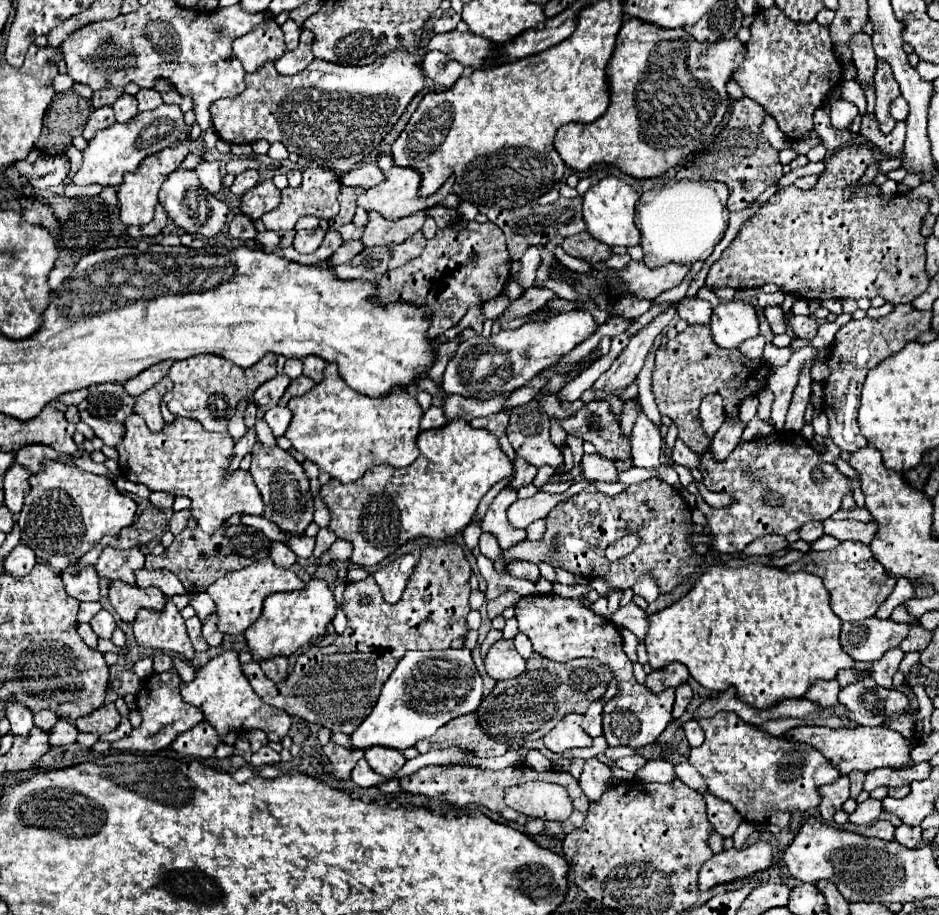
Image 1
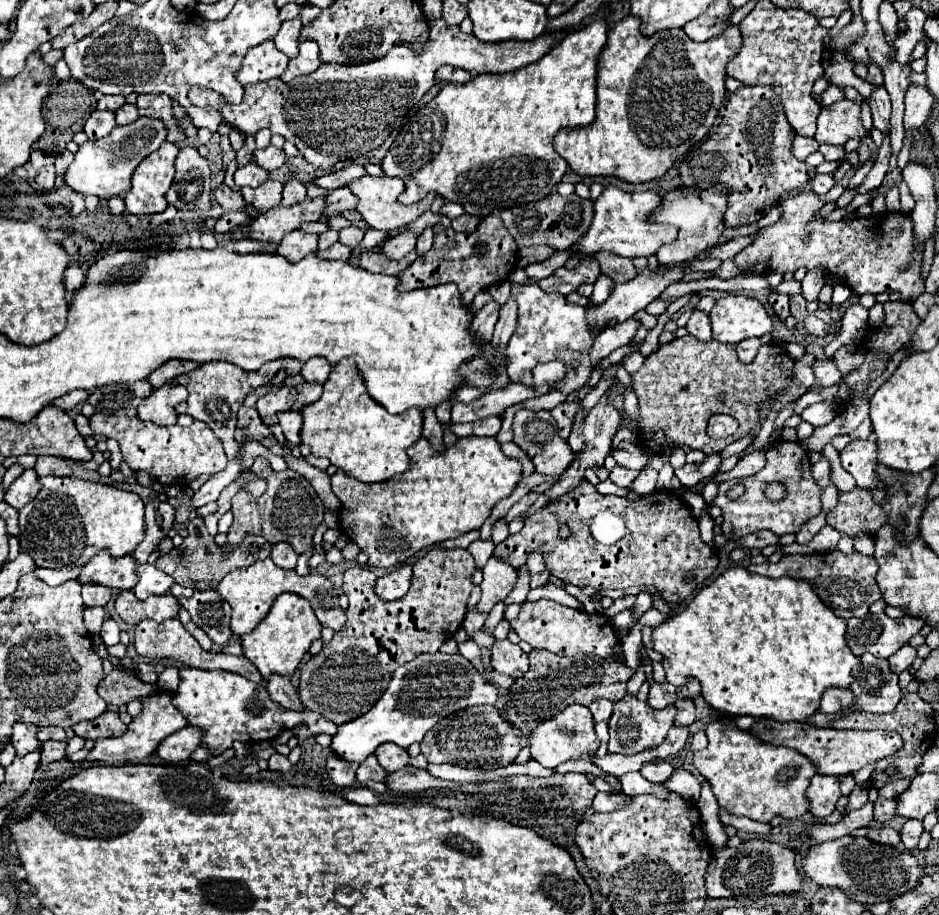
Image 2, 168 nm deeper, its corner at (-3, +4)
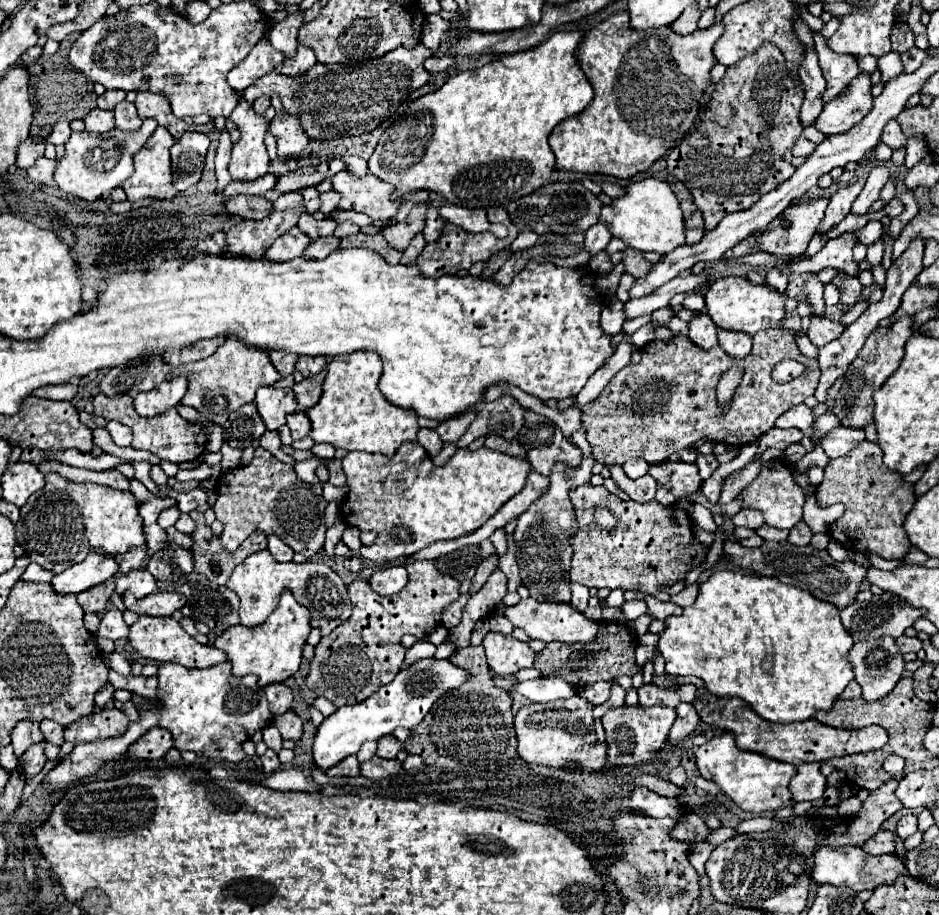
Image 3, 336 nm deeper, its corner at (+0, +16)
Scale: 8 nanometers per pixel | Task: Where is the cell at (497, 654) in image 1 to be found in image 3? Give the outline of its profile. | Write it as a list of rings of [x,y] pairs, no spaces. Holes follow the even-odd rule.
[[[489,632],[483,640],[489,668],[499,676],[511,676],[521,668],[533,666],[535,652],[509,634]]]

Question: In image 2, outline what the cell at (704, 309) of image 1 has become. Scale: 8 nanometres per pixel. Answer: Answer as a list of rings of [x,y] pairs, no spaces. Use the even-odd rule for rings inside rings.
[[[694,310],[692,318],[688,320],[686,324],[686,330],[690,336],[698,338],[700,342],[712,342],[712,328],[710,328],[710,320],[708,320],[708,314],[700,312],[700,310]]]

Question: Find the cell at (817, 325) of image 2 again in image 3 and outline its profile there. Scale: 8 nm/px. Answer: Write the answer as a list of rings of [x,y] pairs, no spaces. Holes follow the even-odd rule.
[[[811,316],[807,336],[815,346],[823,346],[835,338],[839,338],[843,332],[843,326],[839,322],[831,322],[825,316]]]

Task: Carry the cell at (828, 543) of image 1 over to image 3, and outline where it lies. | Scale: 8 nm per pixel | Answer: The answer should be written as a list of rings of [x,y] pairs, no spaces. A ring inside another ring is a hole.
[[[807,496],[805,508],[803,508],[803,520],[809,524],[813,534],[827,534],[827,528],[831,522],[839,520],[839,516],[843,514],[843,504],[835,504],[829,508],[819,508],[815,496]]]

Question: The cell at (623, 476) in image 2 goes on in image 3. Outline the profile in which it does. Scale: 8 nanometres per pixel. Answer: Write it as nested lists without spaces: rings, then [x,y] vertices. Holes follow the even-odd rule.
[[[631,458],[627,460],[627,464],[623,464],[623,470],[629,478],[641,478],[647,474],[649,470],[649,464],[645,460],[639,460],[639,458]]]

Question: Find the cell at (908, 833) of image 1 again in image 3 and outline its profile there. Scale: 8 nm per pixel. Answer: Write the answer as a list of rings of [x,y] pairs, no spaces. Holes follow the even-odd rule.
[[[905,814],[905,816],[901,816],[901,820],[899,820],[899,824],[897,824],[897,836],[899,838],[909,838],[911,834],[915,834],[917,832],[917,816],[915,814]]]

